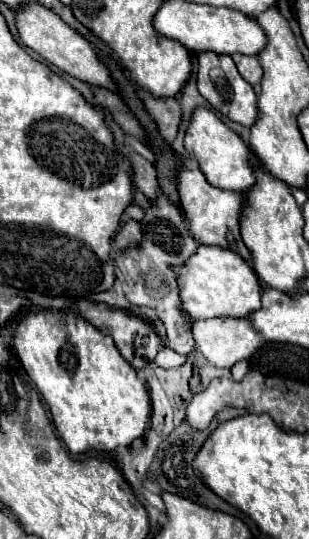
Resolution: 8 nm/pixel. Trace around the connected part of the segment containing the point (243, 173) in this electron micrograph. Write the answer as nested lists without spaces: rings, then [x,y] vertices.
[[[195,109],[193,121],[185,133],[185,149],[197,157],[199,167],[211,185],[239,193],[255,185],[253,153],[249,151],[247,143],[209,109]]]

